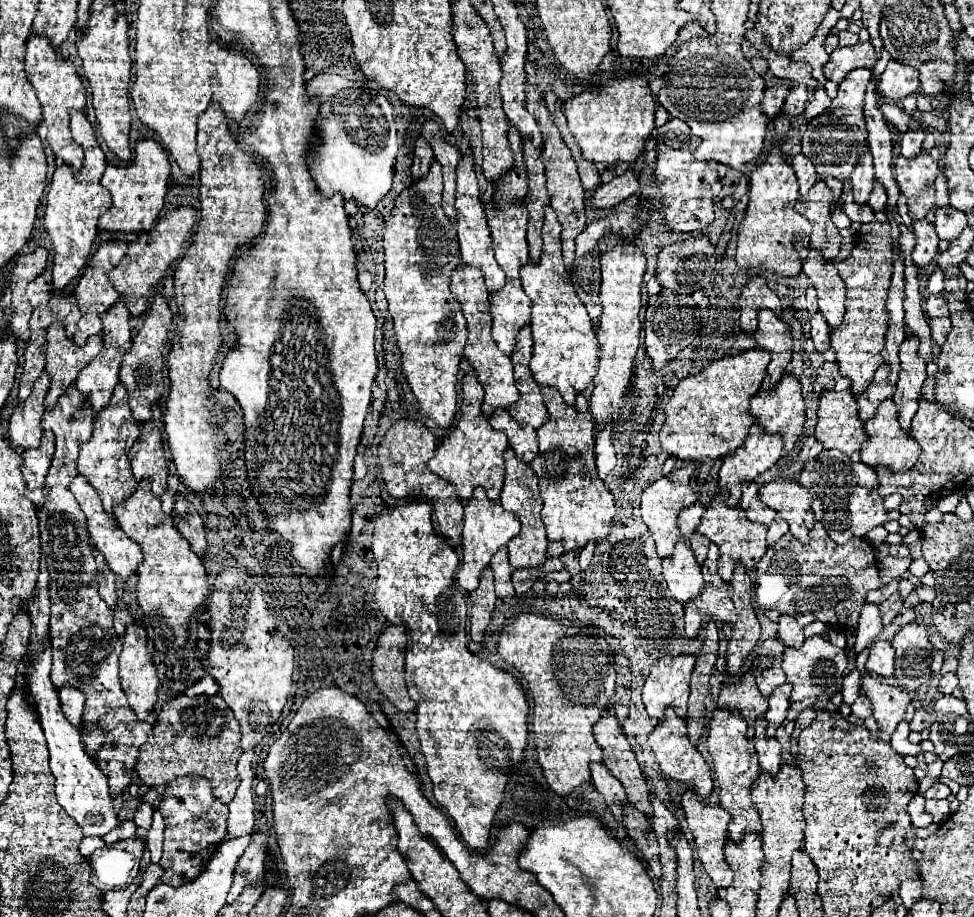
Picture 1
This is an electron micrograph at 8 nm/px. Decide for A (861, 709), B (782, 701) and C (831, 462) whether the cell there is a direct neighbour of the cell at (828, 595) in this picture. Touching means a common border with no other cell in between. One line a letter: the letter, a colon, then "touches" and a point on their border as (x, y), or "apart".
A: apart
B: apart
C: touches (831, 538)

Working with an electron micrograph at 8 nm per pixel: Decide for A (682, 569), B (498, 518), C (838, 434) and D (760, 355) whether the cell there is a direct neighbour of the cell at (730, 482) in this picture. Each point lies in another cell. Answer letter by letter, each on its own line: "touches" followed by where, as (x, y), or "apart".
A: apart
B: apart
C: apart
D: touches (741, 443)

